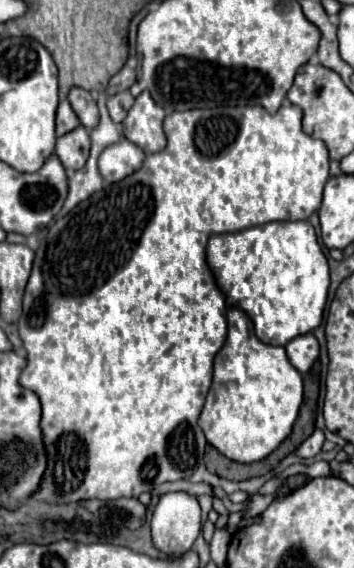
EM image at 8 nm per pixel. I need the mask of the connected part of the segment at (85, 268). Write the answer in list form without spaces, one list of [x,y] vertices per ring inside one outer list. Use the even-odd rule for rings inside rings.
[[[257,104],[194,108],[168,114],[164,120],[168,146],[164,150],[148,154],[140,170],[120,182],[106,184],[102,190],[94,192],[88,200],[80,202],[72,212],[50,226],[46,238],[36,250],[32,274],[24,294],[24,312],[18,320],[18,332],[28,358],[28,366],[20,374],[20,384],[36,392],[42,402],[42,432],[48,450],[46,478],[42,480],[42,490],[34,494],[36,500],[44,500],[50,504],[68,504],[86,498],[138,498],[142,492],[150,492],[156,484],[188,480],[194,474],[206,448],[206,438],[198,426],[198,416],[212,384],[212,360],[226,340],[228,326],[226,298],[206,262],[206,244],[214,234],[238,232],[274,220],[308,220],[320,208],[322,190],[328,180],[330,158],[326,144],[322,140],[310,138],[302,130],[302,116],[302,110],[294,104],[284,104],[276,114],[270,114],[266,108]]]

